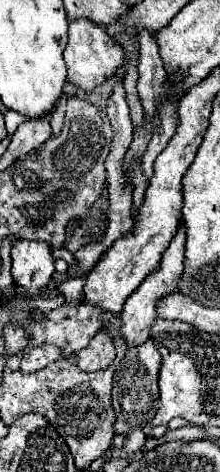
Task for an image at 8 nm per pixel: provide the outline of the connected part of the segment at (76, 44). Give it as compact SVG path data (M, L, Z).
M69 22L69 42L65 48L65 64L69 70L67 80L79 86L83 92L91 92L101 86L105 80L117 74L117 68L123 66L125 50L123 46L107 34L107 30L99 30L99 26L91 26L91 22Z

